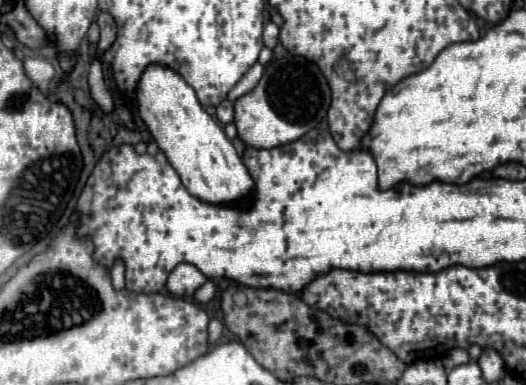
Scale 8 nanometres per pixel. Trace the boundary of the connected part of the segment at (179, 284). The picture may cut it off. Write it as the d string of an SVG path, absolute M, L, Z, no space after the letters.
M181 263L169 273L167 291L175 297L191 299L195 289L201 287L201 283L205 283L205 281L207 281L205 275L201 271L197 271L197 267L193 267L189 263Z

